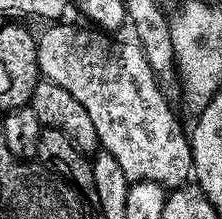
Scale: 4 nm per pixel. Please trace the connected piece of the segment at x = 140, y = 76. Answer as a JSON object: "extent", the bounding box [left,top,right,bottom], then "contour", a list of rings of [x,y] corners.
{"extent":[36,22,194,190],"contour":[[[64,22],[53,23],[44,33],[39,33],[36,49],[41,77],[50,82],[58,82],[62,90],[70,90],[70,94],[74,94],[74,98],[78,98],[78,102],[86,106],[86,114],[90,114],[94,121],[94,130],[98,130],[100,148],[114,154],[129,182],[158,184],[165,190],[189,183],[194,172],[189,133],[186,130],[184,132],[179,120],[172,113],[172,108],[164,97],[165,89],[156,79],[150,62],[146,62],[146,54],[139,44],[111,40],[108,37],[111,35],[91,27],[75,28],[72,24],[60,23]]]}

